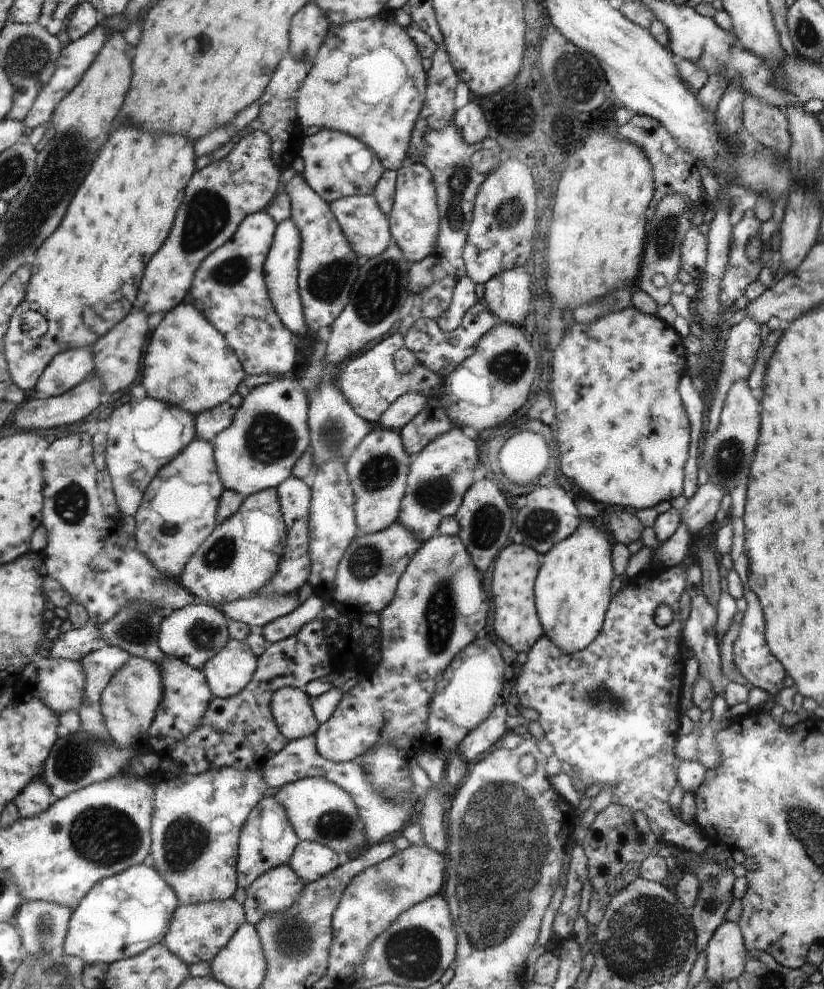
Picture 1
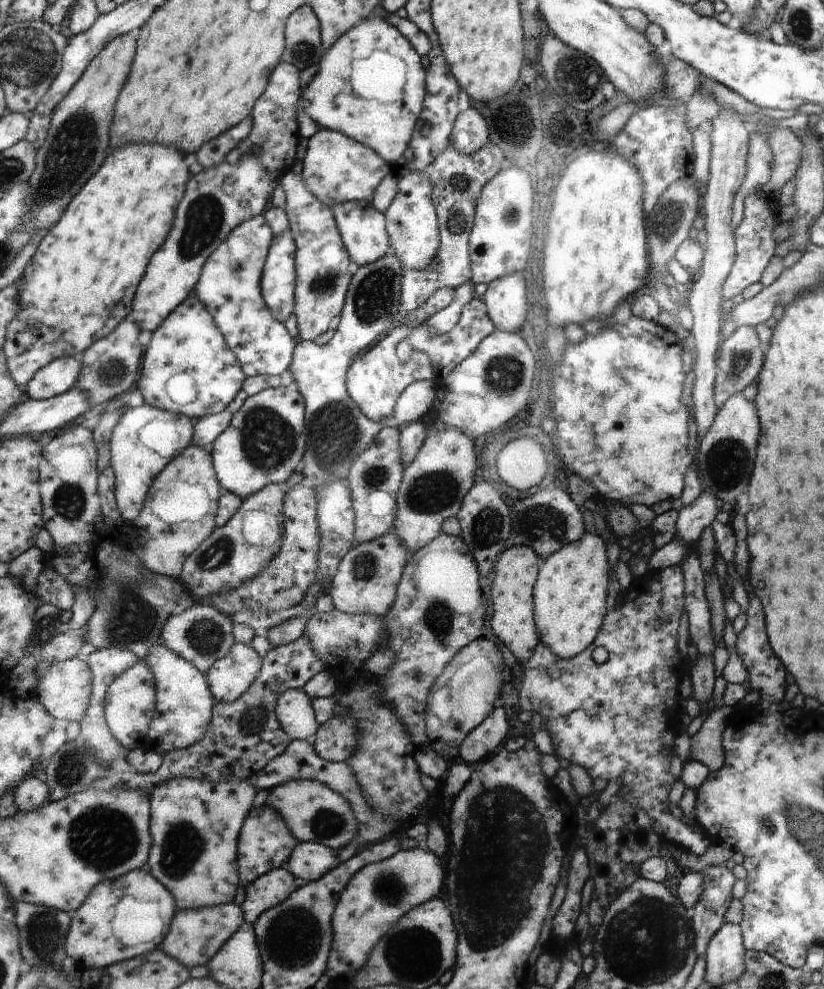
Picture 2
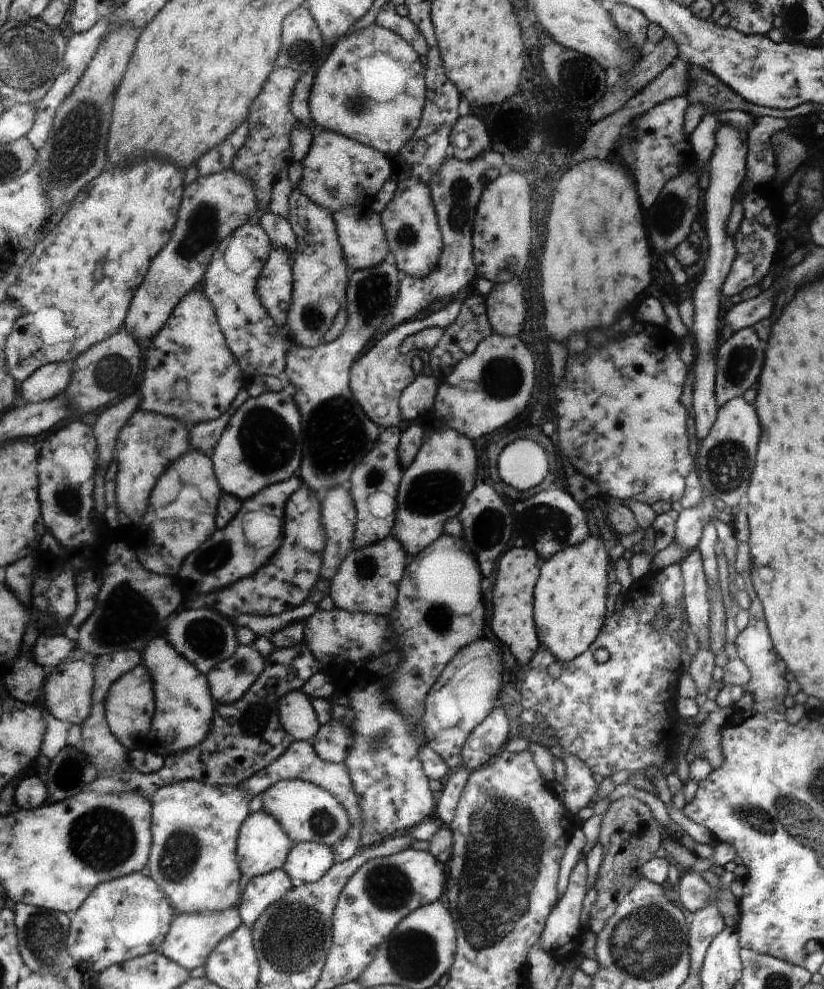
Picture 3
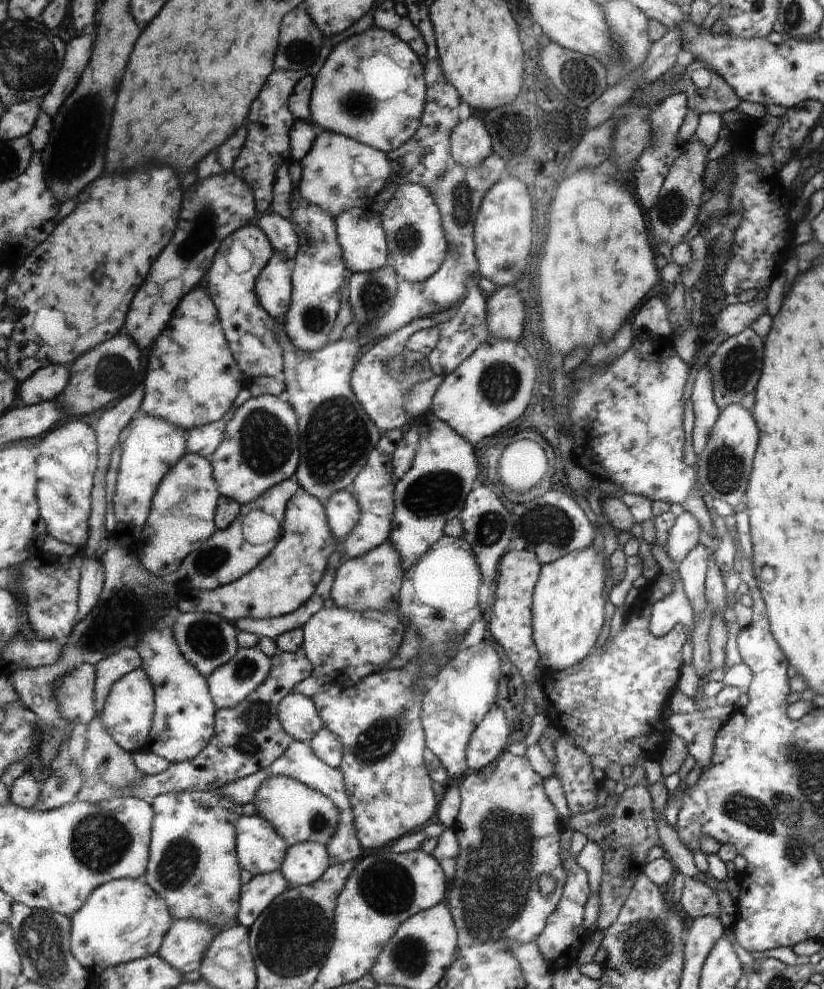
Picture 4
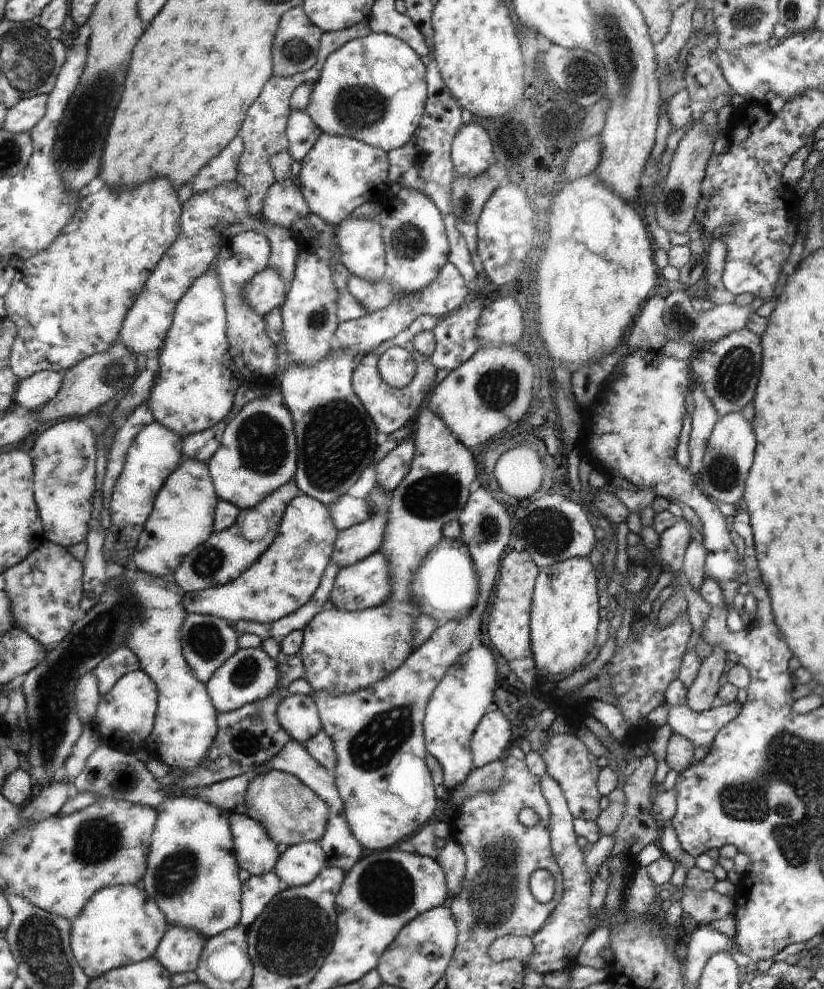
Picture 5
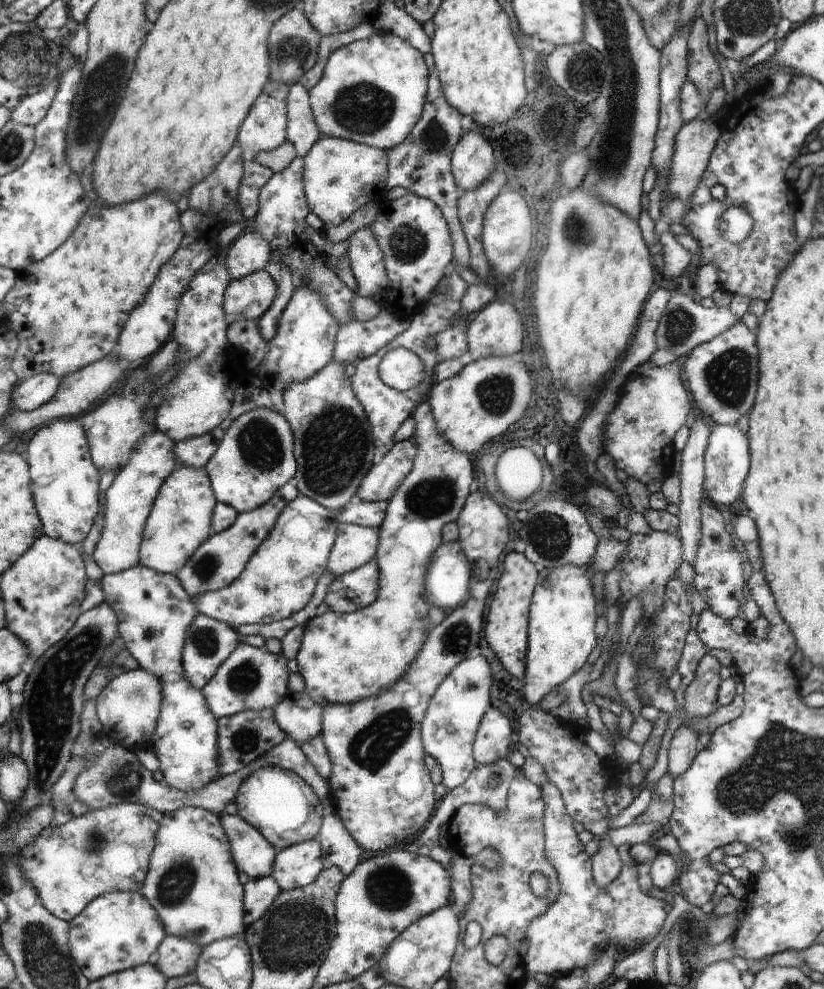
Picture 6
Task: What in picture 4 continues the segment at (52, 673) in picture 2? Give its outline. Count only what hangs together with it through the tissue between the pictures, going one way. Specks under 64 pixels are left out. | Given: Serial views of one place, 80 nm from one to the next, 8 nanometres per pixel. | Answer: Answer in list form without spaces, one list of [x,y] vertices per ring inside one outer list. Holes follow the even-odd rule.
[[[86,663],[72,675],[66,675],[61,701],[65,715],[77,723],[90,724],[99,716],[96,706],[97,665]]]

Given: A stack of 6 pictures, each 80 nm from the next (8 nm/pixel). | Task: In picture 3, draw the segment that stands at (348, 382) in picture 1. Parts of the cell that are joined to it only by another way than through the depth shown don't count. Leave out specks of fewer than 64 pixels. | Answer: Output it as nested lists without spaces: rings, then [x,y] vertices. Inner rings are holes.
[[[468,289],[460,295],[456,295],[455,298],[451,299],[447,307],[439,311],[424,313],[419,318],[399,324],[397,327],[395,326],[384,338],[376,342],[376,345],[367,349],[366,354],[353,364],[349,384],[352,386],[354,396],[369,415],[370,420],[376,422],[381,429],[400,424],[402,418],[400,408],[398,407],[398,400],[401,392],[409,384],[412,384],[418,375],[431,375],[430,355],[428,352],[411,348],[409,352],[401,353],[400,345],[405,338],[420,332],[420,330],[424,330],[424,328],[440,326],[440,328],[445,329],[447,326],[450,326],[460,314],[464,300],[470,292],[471,289]]]

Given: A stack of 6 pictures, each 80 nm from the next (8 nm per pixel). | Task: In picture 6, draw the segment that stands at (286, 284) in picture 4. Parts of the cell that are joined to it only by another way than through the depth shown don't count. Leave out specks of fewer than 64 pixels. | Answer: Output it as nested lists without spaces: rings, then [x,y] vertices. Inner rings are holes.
[[[265,268],[234,279],[225,300],[225,313],[230,326],[244,319],[258,321],[272,306],[277,292],[277,283]]]

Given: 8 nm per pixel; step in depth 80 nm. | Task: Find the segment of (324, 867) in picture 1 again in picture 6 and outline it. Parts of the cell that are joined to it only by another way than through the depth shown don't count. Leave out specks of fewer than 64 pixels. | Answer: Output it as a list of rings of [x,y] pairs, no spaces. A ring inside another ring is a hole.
[[[316,838],[278,851],[272,876],[282,891],[312,884],[324,870],[322,848]]]

